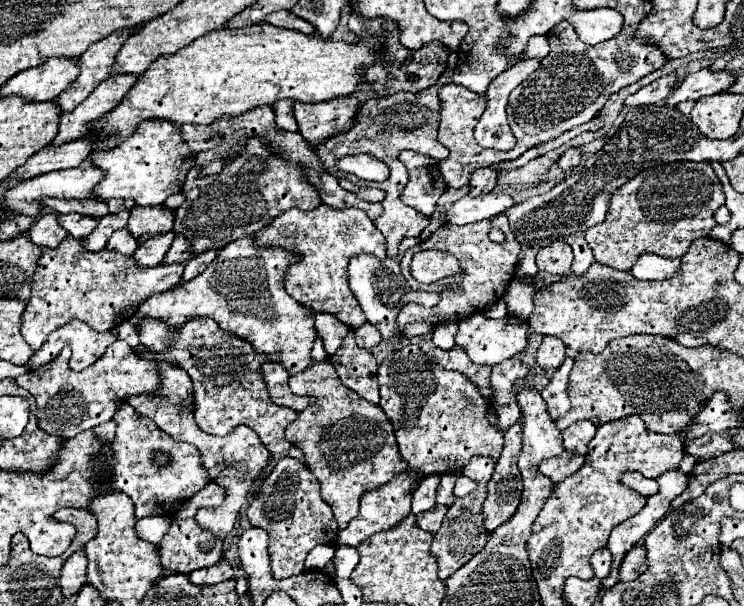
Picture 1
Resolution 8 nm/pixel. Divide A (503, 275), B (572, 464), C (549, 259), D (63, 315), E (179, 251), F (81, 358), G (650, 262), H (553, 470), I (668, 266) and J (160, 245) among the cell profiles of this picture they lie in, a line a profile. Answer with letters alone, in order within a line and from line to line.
A
B H
C
D
E
F
G I
J

